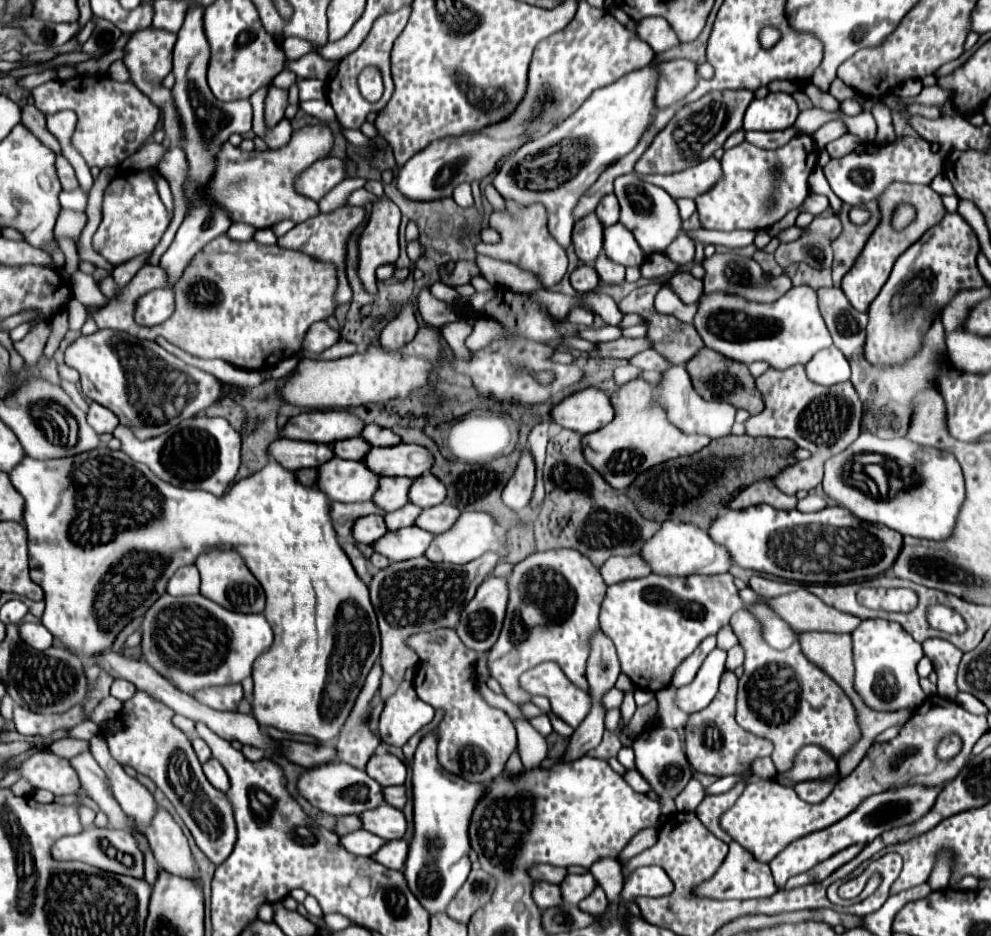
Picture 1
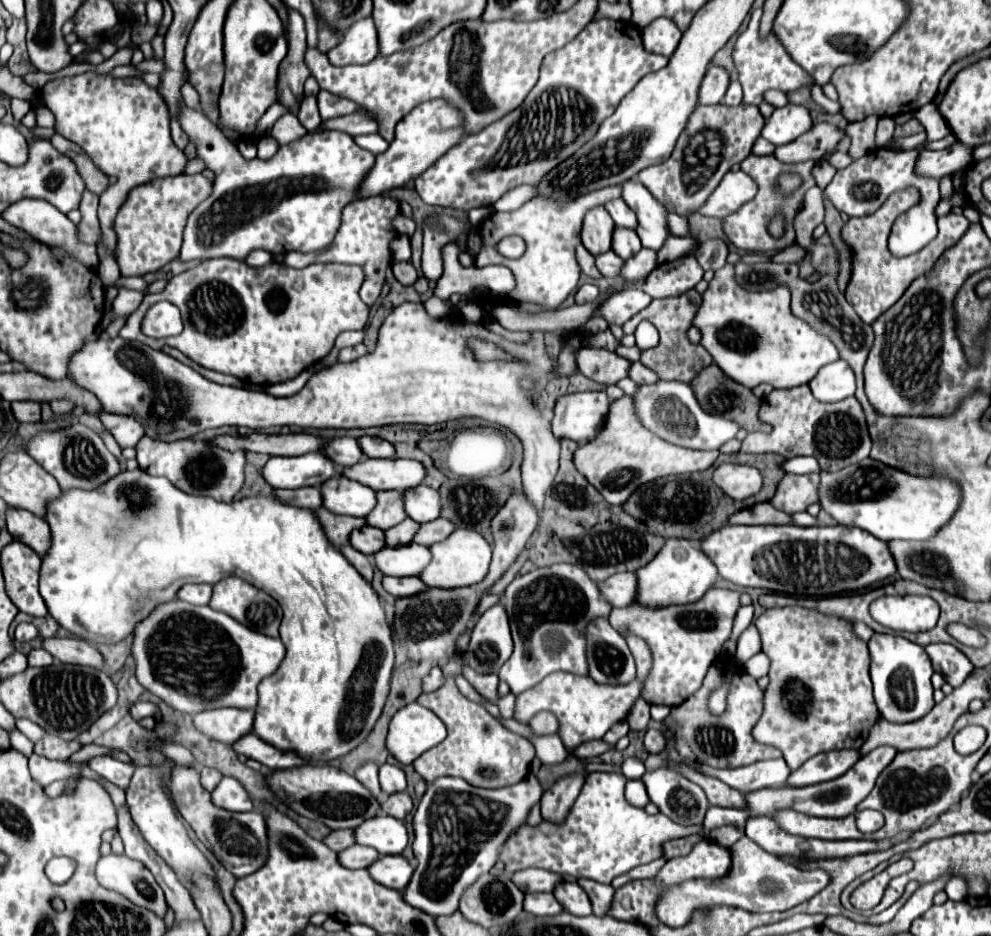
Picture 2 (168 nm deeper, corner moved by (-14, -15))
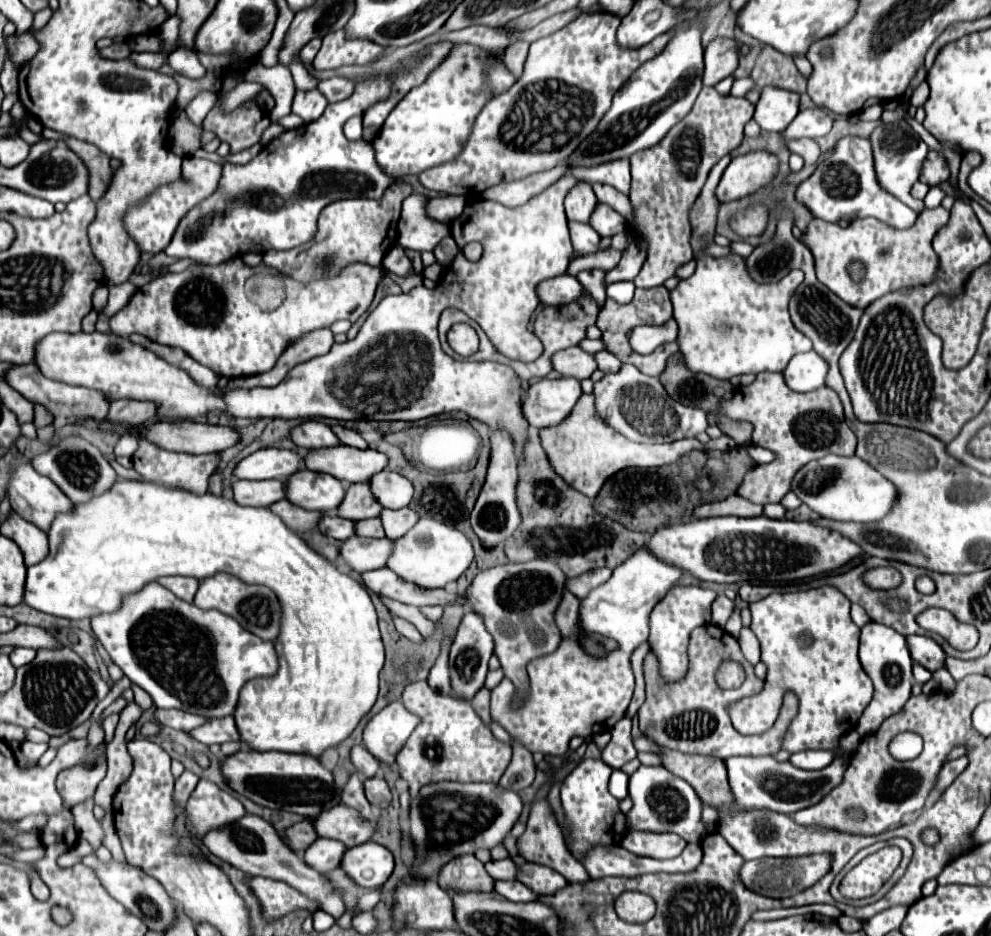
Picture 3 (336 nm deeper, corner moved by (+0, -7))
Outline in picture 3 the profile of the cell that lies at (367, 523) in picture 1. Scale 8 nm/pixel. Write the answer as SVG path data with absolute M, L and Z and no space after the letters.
M323 516L321 522L319 522L319 530L325 534L325 536L331 536L339 542L345 542L349 540L351 536L355 536L355 522L353 520L345 520L345 518L331 518L331 516Z

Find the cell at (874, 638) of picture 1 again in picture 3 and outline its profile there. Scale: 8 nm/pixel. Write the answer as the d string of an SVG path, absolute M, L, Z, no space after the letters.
M867 622L861 628L861 646L859 646L859 660L863 670L867 672L867 676L871 678L875 692L873 692L873 700L869 702L869 706L865 708L863 716L859 718L857 724L857 732L861 736L869 736L873 732L877 732L877 728L893 714L901 712L903 704L911 698L911 686L913 686L913 674L911 674L911 654L907 648L907 640L905 636L901 636L899 632L895 632L889 626L877 624L877 622Z

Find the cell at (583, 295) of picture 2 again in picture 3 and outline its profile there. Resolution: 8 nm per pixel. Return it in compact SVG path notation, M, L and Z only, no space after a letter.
M563 274L545 280L537 292L543 304L561 306L561 304L571 304L571 300L577 300L585 292L585 288L581 288L581 282L575 276Z

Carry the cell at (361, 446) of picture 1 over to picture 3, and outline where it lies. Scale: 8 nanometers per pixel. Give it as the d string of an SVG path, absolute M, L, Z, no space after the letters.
M309 420L303 422L301 426L291 430L291 440L303 448L303 450L319 450L319 448L333 448L339 446L341 442L337 440L335 432L317 420Z

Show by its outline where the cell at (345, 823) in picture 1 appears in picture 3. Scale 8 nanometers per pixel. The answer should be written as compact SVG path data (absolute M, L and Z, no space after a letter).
M301 820L301 822L293 824L291 828L285 830L285 836L287 836L289 848L293 848L293 852L303 852L305 848L309 848L309 844L313 844L317 840L317 832L315 832L311 820Z

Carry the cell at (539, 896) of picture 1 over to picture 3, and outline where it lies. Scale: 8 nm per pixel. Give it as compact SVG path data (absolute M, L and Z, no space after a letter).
M497 880L495 892L513 902L533 902L539 898L531 888L525 888L525 884L521 884L519 880L507 880L507 882Z

